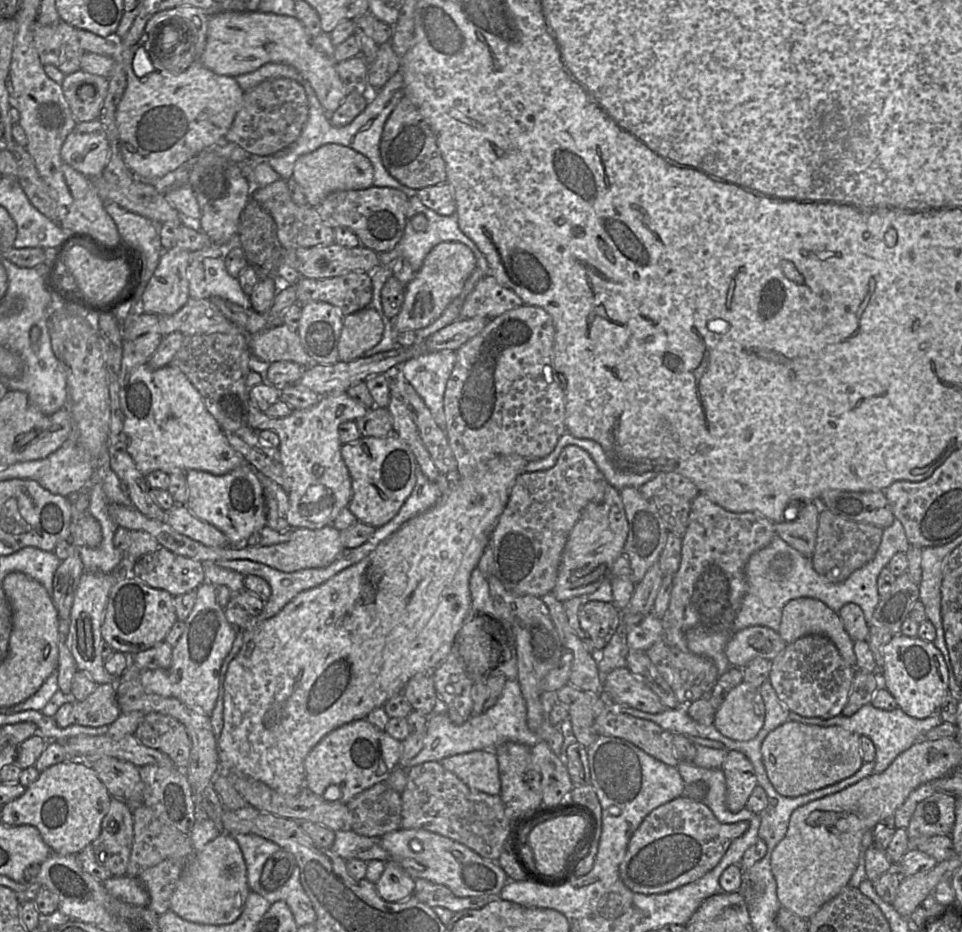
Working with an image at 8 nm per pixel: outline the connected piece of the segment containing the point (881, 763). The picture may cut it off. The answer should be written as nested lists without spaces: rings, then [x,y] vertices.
[[[871,703],[864,705],[855,714],[849,717],[841,714],[829,719],[818,717],[809,718],[800,716],[795,712],[790,712],[789,720],[823,727],[840,726],[845,730],[857,733],[861,736],[867,736],[873,742],[876,751],[873,774],[879,774],[885,771],[899,754],[909,749],[919,738],[923,737],[926,732],[944,722],[939,713],[934,713],[924,719],[918,719],[907,715],[899,707],[892,711],[885,711],[875,708]]]

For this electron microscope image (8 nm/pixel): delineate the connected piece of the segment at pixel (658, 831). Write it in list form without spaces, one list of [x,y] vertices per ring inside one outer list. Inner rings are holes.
[[[680,796],[651,811],[632,834],[625,856],[619,865],[619,876],[632,892],[645,895],[672,891],[696,881],[713,869],[731,843],[749,828],[749,822],[720,823],[712,811],[701,801]]]

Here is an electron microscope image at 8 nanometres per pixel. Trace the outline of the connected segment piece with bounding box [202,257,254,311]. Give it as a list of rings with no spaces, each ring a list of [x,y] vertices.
[[[205,257],[202,263],[206,290],[210,295],[254,311],[250,297],[241,289],[238,278],[232,277],[227,272],[223,257]]]

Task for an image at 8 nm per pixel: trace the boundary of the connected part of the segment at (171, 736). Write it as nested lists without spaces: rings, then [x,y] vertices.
[[[160,712],[145,714],[134,735],[143,745],[169,756],[176,767],[187,767],[191,740],[185,726],[173,716]]]

